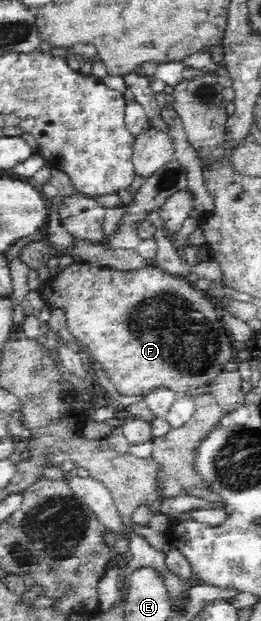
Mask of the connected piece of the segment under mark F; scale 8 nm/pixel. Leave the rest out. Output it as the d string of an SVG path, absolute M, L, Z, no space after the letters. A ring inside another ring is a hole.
M94 262L70 264L41 285L39 294L51 310L64 309L66 329L75 341L102 365L102 369L122 396L147 396L164 387L179 394L208 386L228 361L236 360L233 340L223 326L213 299L196 289L193 283L162 269L146 267L140 271L120 271Z

